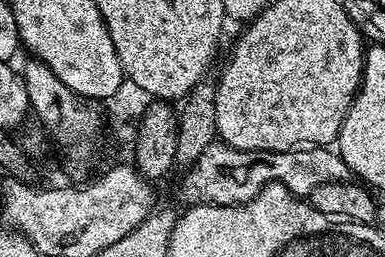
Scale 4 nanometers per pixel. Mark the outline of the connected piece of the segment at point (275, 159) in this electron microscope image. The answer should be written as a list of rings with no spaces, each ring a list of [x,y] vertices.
[[[225,144],[209,146],[185,171],[182,194],[187,203],[200,206],[242,206],[251,202],[264,187],[282,184],[297,198],[309,199],[320,184],[348,182],[352,175],[337,149],[311,146],[301,150],[237,150]]]

